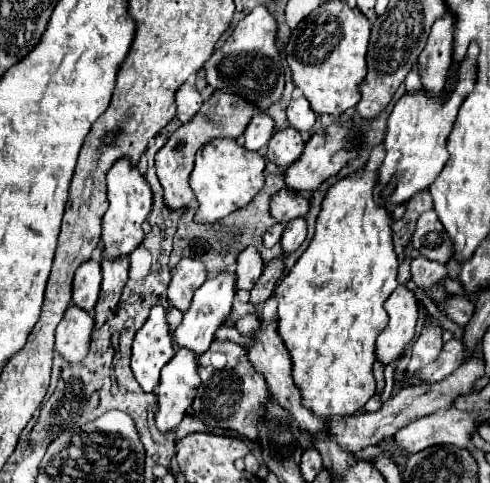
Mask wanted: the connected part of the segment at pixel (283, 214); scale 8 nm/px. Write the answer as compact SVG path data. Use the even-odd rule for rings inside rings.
M282 188L280 192L276 192L270 200L270 214L274 218L278 218L280 224L286 224L288 220L294 220L298 216L304 216L310 208L310 202L306 196L302 196L300 192Z

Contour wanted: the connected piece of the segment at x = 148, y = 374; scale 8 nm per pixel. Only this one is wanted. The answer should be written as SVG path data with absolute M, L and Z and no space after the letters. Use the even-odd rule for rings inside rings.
M154 306L146 324L136 332L132 344L132 374L144 392L154 392L158 386L160 370L174 356L170 330L166 324L166 312L162 306Z

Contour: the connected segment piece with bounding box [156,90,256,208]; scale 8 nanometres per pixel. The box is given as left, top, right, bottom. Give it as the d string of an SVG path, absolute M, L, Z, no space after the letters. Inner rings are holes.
M214 90L214 94L204 102L202 110L188 122L182 124L170 138L168 142L158 150L156 154L156 176L164 188L164 200L166 206L170 208L186 208L194 200L194 192L190 188L190 172L194 168L194 156L198 148L202 148L206 142L218 138L218 136L230 136L238 138L246 130L250 118L254 116L254 106L246 102L244 98L238 98L238 94L230 94L224 90Z

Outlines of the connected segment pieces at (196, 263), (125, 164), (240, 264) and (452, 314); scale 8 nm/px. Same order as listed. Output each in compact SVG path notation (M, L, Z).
M182 258L172 270L172 278L166 290L170 306L186 312L192 302L194 290L198 290L202 282L206 282L206 268L202 266L202 262L194 258Z
M120 158L112 170L106 174L108 184L108 210L102 218L102 250L108 260L130 256L134 248L138 248L144 240L142 222L152 210L152 190L146 182L146 178L138 172L138 168L130 166L130 160Z
M246 246L236 258L236 278L238 278L238 288L242 290L252 290L256 280L262 276L264 260L260 258L258 250L254 246Z
M450 294L450 302L442 302L442 306L438 310L444 312L446 318L456 322L458 326L464 326L468 322L468 318L472 318L472 314L474 314L474 304L466 296Z

